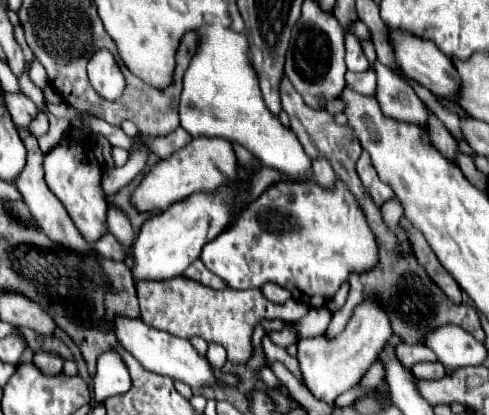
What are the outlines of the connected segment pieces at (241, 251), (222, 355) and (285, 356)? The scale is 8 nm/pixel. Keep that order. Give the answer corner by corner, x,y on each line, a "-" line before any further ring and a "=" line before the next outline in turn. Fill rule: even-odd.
335,181
333,187
309,183
277,183
257,201
251,201
225,233
205,245
201,261
205,267
225,281
229,289
259,289
265,283
277,283
291,291
293,299
309,307
323,307
349,279
351,273
367,273
377,265
377,239
361,211
353,193
=
209,343
206,357
211,365
216,368
222,368
227,361
225,349
217,343
=
267,335
263,337
263,353
265,353
265,365
269,367
269,363
273,363
273,361
279,361
279,363
283,363
297,379
301,379
301,373
299,373
299,365
297,365
297,359
295,357
291,357
285,349
281,349
281,347
277,347

